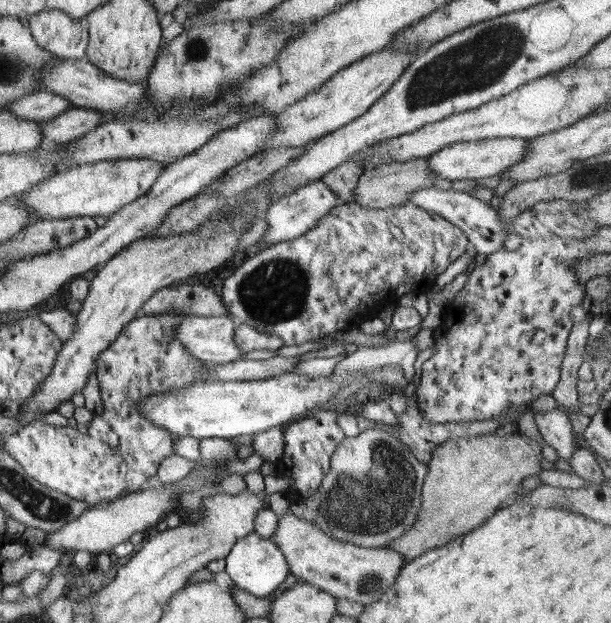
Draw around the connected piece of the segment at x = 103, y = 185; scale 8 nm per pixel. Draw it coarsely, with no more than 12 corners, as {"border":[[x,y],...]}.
{"border":[[103,160],[57,171],[16,200],[38,220],[108,219],[167,165]]}

